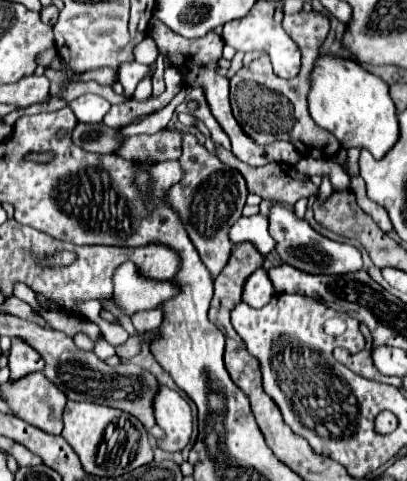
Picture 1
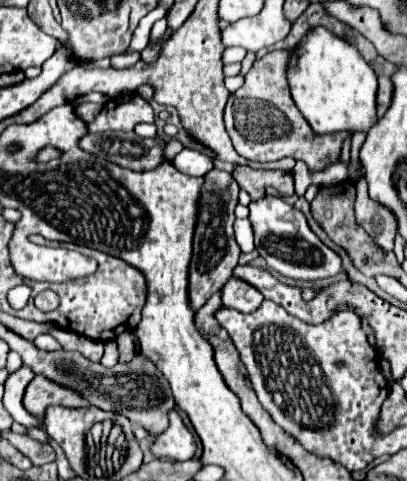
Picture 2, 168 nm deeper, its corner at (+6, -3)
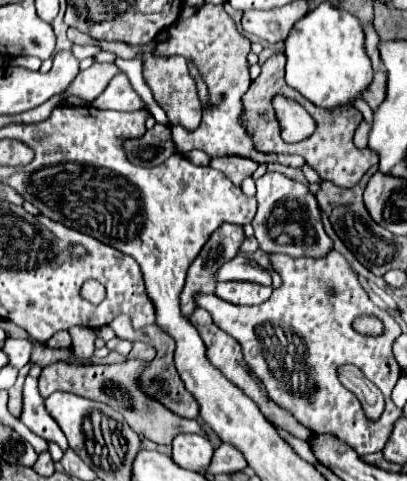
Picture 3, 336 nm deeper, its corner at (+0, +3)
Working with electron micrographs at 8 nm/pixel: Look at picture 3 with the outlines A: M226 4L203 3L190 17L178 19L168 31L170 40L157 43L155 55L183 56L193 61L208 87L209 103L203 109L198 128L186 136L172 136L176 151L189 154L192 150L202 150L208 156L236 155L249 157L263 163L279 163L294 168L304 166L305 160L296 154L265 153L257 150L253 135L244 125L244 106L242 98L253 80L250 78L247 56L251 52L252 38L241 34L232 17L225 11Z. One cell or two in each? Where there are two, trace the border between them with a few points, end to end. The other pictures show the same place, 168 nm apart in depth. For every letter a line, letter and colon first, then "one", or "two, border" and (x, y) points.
A: one

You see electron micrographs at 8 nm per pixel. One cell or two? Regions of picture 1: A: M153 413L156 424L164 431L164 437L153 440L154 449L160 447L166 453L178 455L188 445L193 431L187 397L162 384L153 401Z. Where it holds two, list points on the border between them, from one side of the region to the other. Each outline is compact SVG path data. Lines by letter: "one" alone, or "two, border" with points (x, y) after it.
A: one

